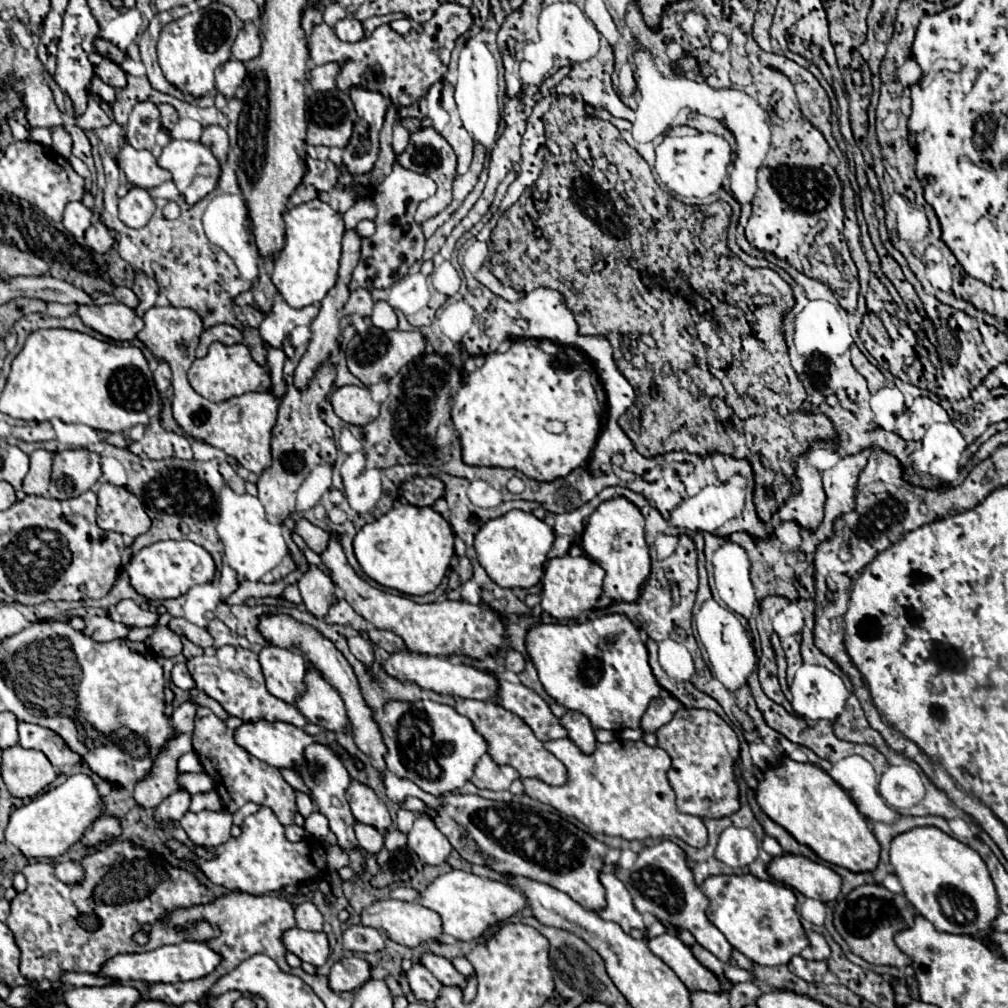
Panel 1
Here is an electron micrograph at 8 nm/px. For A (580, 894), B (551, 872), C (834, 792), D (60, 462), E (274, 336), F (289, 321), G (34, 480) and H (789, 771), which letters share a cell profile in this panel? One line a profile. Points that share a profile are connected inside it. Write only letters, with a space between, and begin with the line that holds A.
A B
C H
D
E F
G

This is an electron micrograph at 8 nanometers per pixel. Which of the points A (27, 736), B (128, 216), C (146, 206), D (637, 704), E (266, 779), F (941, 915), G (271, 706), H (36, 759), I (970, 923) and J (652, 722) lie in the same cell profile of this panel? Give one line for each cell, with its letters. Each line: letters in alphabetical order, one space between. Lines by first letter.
A
B C
D
E
F I
G
H
J

